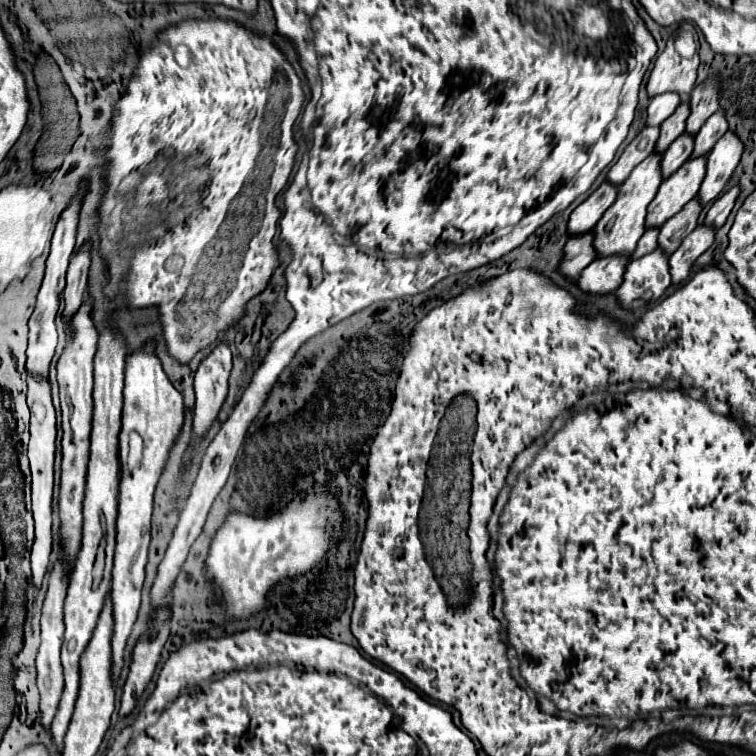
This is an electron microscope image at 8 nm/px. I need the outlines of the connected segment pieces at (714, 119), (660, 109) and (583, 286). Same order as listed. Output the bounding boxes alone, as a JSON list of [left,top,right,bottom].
[[691,111,727,159],[645,93,681,127],[577,255,629,295]]

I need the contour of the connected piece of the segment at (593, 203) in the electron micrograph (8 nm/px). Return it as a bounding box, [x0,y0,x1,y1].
[567,183,617,237]

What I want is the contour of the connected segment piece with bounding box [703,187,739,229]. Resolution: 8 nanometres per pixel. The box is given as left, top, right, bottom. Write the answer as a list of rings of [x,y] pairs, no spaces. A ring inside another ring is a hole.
[[[731,187],[731,189],[727,189],[727,191],[725,191],[725,193],[711,205],[711,209],[707,211],[703,225],[713,227],[713,229],[719,229],[719,227],[727,221],[729,213],[731,213],[737,193],[739,193],[739,187]]]

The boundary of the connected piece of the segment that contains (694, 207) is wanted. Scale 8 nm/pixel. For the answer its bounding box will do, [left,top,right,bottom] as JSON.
[657,199,701,255]

